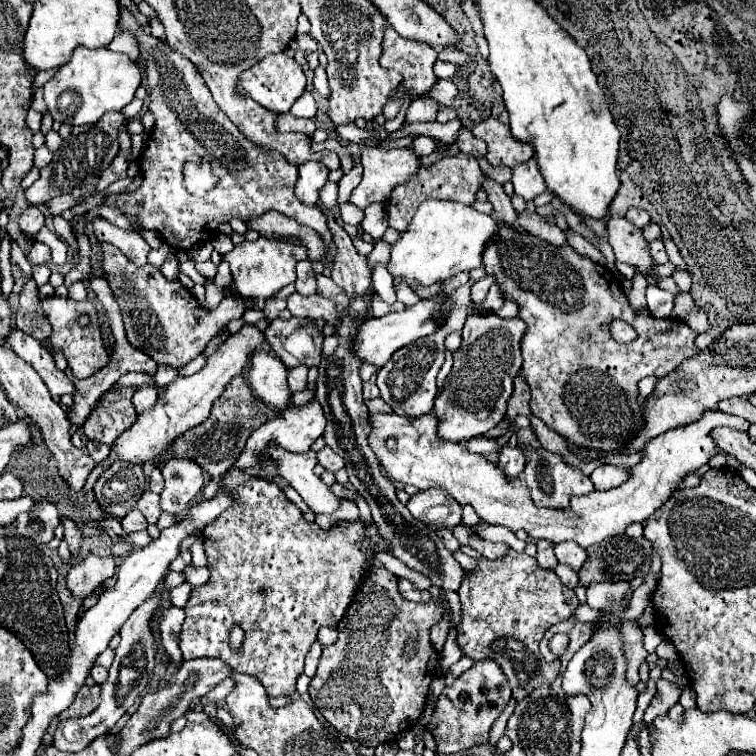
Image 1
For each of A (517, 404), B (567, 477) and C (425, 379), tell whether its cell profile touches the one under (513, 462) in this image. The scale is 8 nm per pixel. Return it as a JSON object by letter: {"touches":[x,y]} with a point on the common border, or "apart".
{"A":"apart","B":{"touches":[524,464]},"C":"apart"}

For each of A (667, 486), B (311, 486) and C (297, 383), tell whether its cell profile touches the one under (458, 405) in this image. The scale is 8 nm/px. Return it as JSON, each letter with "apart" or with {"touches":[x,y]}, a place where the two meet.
{"A":{"touches":[439,434]},"B":"apart","C":"apart"}

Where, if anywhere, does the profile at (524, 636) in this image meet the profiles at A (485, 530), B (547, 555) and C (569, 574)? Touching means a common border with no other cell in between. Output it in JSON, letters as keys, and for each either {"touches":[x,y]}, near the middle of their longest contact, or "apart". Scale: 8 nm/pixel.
{"A":{"touches":[516,551]},"B":{"touches":[542,567]},"C":{"touches":[561,580]}}

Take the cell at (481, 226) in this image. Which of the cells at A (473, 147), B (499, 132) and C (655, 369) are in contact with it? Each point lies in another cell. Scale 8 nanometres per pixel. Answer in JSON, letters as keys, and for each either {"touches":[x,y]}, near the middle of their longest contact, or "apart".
{"A":"apart","B":"apart","C":{"touches":[490,242]}}

